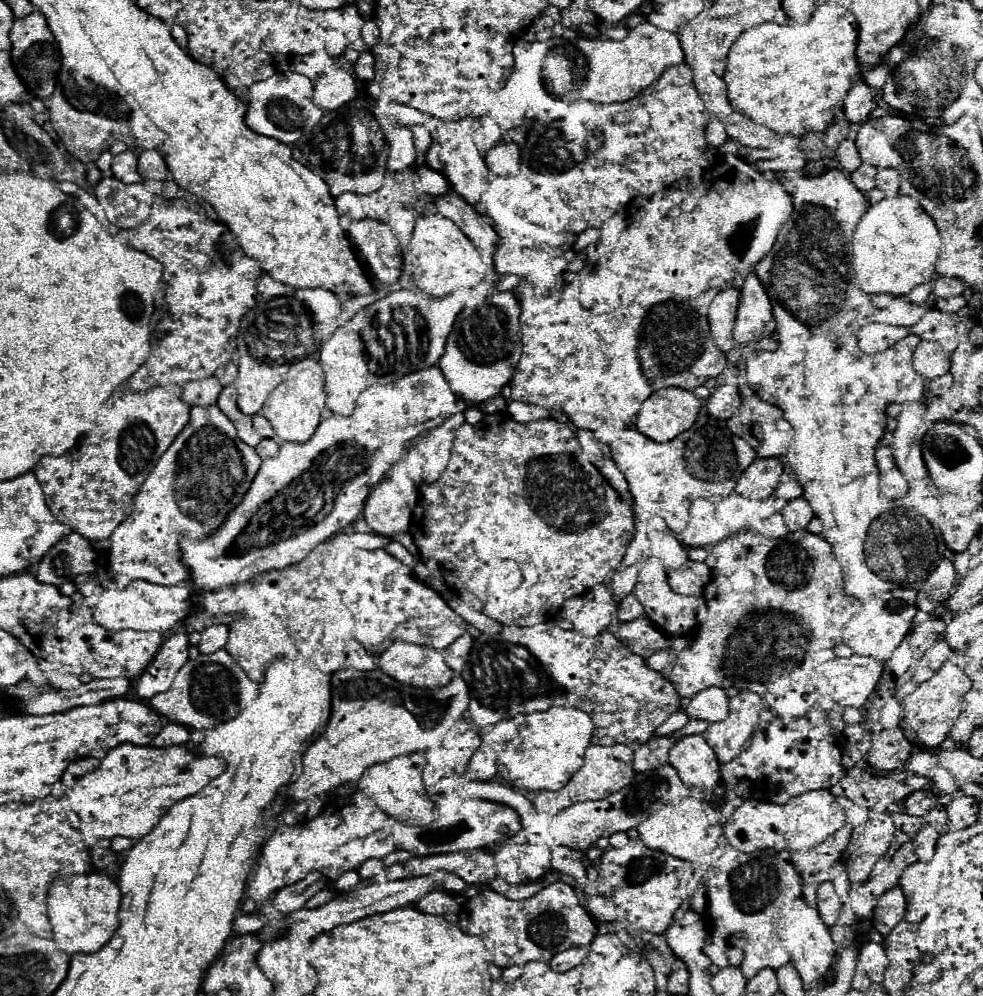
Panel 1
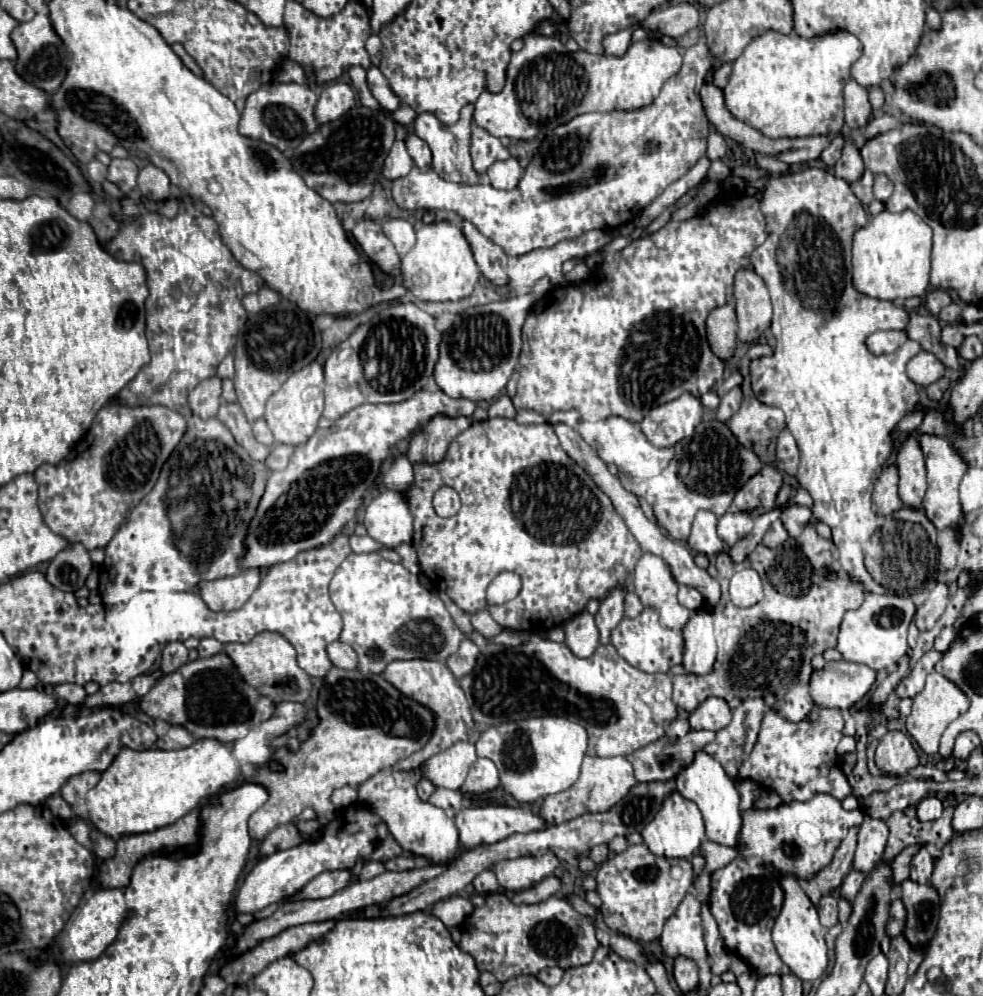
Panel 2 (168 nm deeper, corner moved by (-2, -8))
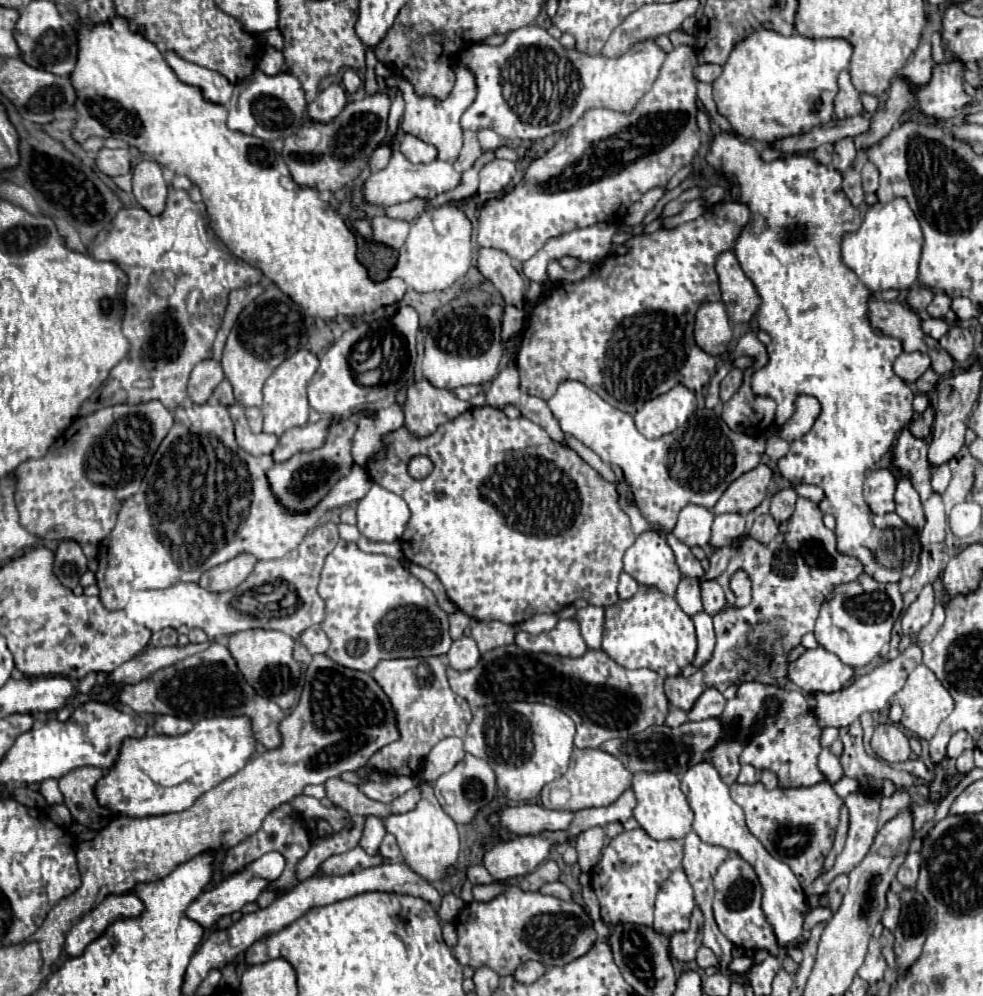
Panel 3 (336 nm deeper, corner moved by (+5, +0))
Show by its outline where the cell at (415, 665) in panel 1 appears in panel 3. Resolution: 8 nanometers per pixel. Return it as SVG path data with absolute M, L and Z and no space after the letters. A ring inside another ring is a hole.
M412 657L412 659L386 659L380 661L372 673L384 693L390 697L396 717L400 739L382 747L372 755L368 767L386 775L412 775L420 773L422 759L444 737L464 737L472 719L466 699L456 695L446 679L446 665L442 657Z

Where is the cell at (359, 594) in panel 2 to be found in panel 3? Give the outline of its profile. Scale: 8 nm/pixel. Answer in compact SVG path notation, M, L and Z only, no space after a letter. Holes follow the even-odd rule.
M341 537L338 539L338 545L326 557L316 591L326 601L326 619L322 621L322 629L330 639L326 655L348 669L370 673L382 659L444 655L452 645L448 633L448 613L438 607L432 591L406 571L398 559L364 553L358 549L356 541L348 543Z

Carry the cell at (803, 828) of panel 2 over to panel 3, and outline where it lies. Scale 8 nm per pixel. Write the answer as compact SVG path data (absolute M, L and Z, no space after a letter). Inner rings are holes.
M828 781L816 783L812 787L798 789L772 789L766 791L762 783L754 785L730 785L732 799L744 809L746 825L752 835L764 845L764 849L784 861L794 875L800 879L800 885L806 889L822 871L822 863L832 849L840 809L844 799L840 799Z

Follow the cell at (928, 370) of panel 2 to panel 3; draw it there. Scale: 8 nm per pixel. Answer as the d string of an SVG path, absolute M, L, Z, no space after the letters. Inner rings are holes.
M904 351L894 361L894 373L908 383L914 383L920 375L924 375L928 367L930 367L930 359L920 351L912 351L912 353Z

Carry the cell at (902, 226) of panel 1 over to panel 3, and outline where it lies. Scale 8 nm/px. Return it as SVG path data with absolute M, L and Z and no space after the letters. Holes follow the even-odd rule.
M902 197L886 205L874 203L866 211L860 229L854 233L846 233L842 239L844 265L852 269L872 293L880 293L886 289L910 289L912 283L918 279L920 251L922 229L916 215Z

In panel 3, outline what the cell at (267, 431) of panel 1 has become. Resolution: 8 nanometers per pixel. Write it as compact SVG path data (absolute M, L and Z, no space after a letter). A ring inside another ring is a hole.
M244 407L244 417L248 419L248 425L254 433L264 433L264 413L260 407Z

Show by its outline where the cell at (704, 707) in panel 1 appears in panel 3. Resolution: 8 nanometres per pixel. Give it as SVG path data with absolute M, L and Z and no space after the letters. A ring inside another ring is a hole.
M706 689L698 701L694 703L694 707L688 711L688 719L690 721L704 721L704 719L716 719L722 715L726 705L724 695L718 689Z

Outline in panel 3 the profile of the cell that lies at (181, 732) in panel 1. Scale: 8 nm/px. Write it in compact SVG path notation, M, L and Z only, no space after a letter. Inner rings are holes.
M160 715L156 719L154 729L160 735L182 735L182 733L188 733L192 729L192 721L180 719L180 717L172 717L172 715Z

